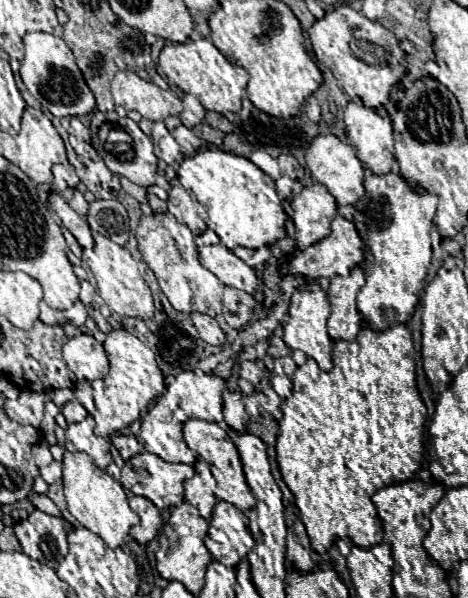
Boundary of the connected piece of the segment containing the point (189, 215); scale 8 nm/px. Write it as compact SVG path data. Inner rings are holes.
M178 180L172 182L174 188L168 192L170 198L168 198L168 212L176 216L176 220L184 222L194 236L200 236L204 230L206 230L206 224L204 220L198 216L196 212L196 204L192 200L192 196L180 186Z

